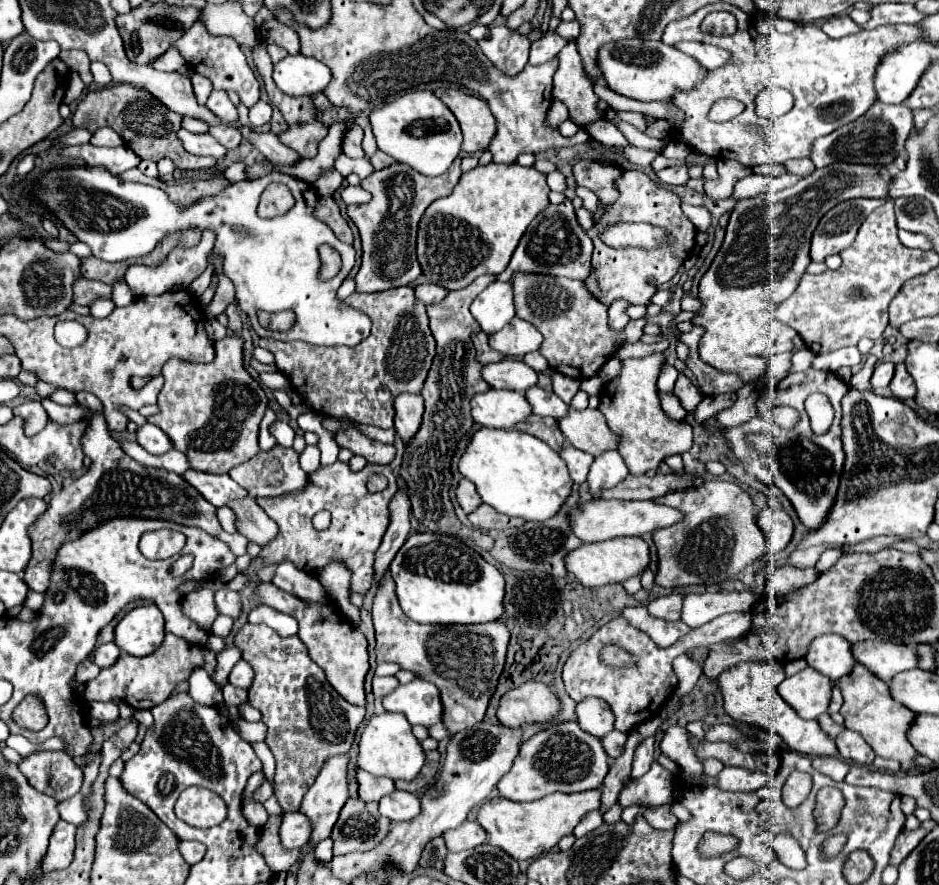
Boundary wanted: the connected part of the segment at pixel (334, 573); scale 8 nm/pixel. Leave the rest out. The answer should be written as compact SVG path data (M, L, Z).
M334 561L330 565L326 565L320 575L318 575L322 587L326 589L326 593L340 605L342 613L348 615L354 625L360 625L360 607L354 607L350 603L350 569L346 567L346 563L342 561Z

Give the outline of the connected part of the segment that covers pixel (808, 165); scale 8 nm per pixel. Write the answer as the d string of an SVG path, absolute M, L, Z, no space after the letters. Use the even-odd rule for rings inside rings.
M792 159L784 167L788 173L796 173L796 175L810 175L816 169L810 159Z

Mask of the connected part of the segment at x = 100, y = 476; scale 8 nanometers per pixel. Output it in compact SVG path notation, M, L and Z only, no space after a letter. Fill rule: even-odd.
M80 391L76 393L76 405L92 411L92 417L86 421L86 435L82 435L82 449L86 455L92 457L92 465L82 477L62 487L62 491L50 499L48 511L30 529L34 555L24 571L24 581L32 591L44 593L48 589L54 555L58 553L58 547L64 541L78 539L78 535L82 535L86 529L94 529L98 527L98 523L114 517L148 517L198 527L228 543L228 547L236 555L246 553L250 541L240 533L234 535L224 531L216 517L216 507L202 499L202 495L198 495L198 491L194 491L194 487L190 487L190 483L186 483L182 475L170 473L166 469L144 467L138 461L130 459L118 447L118 443L110 437L110 431L104 421L102 403L96 395Z

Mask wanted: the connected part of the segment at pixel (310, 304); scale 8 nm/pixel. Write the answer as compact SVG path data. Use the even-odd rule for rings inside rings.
M102 167L52 169L38 181L16 177L14 185L18 187L22 183L32 187L32 195L42 201L80 241L90 245L92 253L102 261L144 257L154 251L154 247L166 235L176 231L214 231L216 241L212 253L214 257L222 259L222 271L236 287L238 307L248 315L254 331L260 337L280 339L280 333L268 331L258 323L258 309L270 313L292 309L296 313L296 325L282 335L284 341L306 341L322 347L354 347L370 335L370 317L366 317L360 309L346 305L336 295L338 287L356 265L356 251L352 245L338 241L330 227L314 217L314 207L320 195L308 181L272 171L254 181L238 181L226 187L222 193L202 197L188 207L170 201L166 191L158 187L120 181ZM274 181L288 185L296 203L282 217L260 219L256 213L260 193L268 183ZM322 243L332 245L342 257L338 275L328 281L320 279L318 247Z

